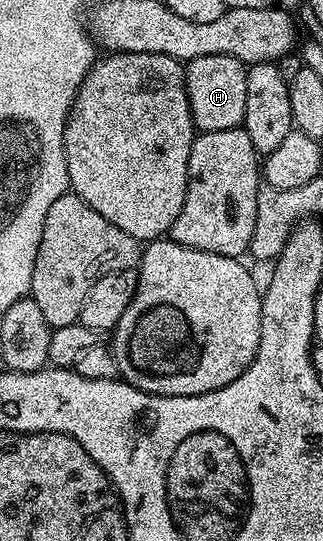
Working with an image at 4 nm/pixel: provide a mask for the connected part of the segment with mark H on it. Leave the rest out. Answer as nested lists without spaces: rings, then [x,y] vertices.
[[[212,55],[195,57],[184,64],[185,92],[191,109],[194,128],[222,131],[244,124],[247,113],[247,67],[235,57]]]

